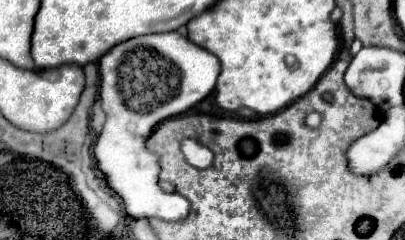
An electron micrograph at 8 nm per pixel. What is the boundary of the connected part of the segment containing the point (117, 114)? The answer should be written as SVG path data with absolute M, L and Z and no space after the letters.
M178 32L136 36L132 40L116 44L100 58L100 78L102 78L100 100L106 112L106 122L96 140L94 156L98 168L106 174L108 186L122 198L126 212L132 218L160 218L166 222L178 222L190 214L190 202L184 196L176 192L174 194L164 192L158 186L158 174L160 174L158 156L146 148L146 140L156 124L172 116L178 116L190 110L192 106L196 106L198 102L202 102L216 88L218 74L220 74L220 60L208 50L200 48L198 44L188 42L186 36Z

